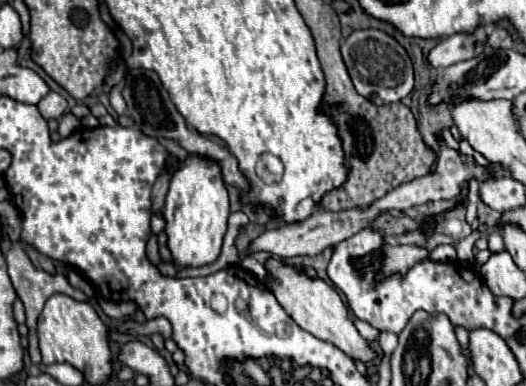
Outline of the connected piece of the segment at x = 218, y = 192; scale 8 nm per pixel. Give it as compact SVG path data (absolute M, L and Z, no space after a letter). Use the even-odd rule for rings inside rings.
M189 155L185 161L181 161L179 169L171 177L163 219L167 247L175 267L203 267L215 263L221 253L221 243L229 219L229 195L221 179L219 165L195 155Z

